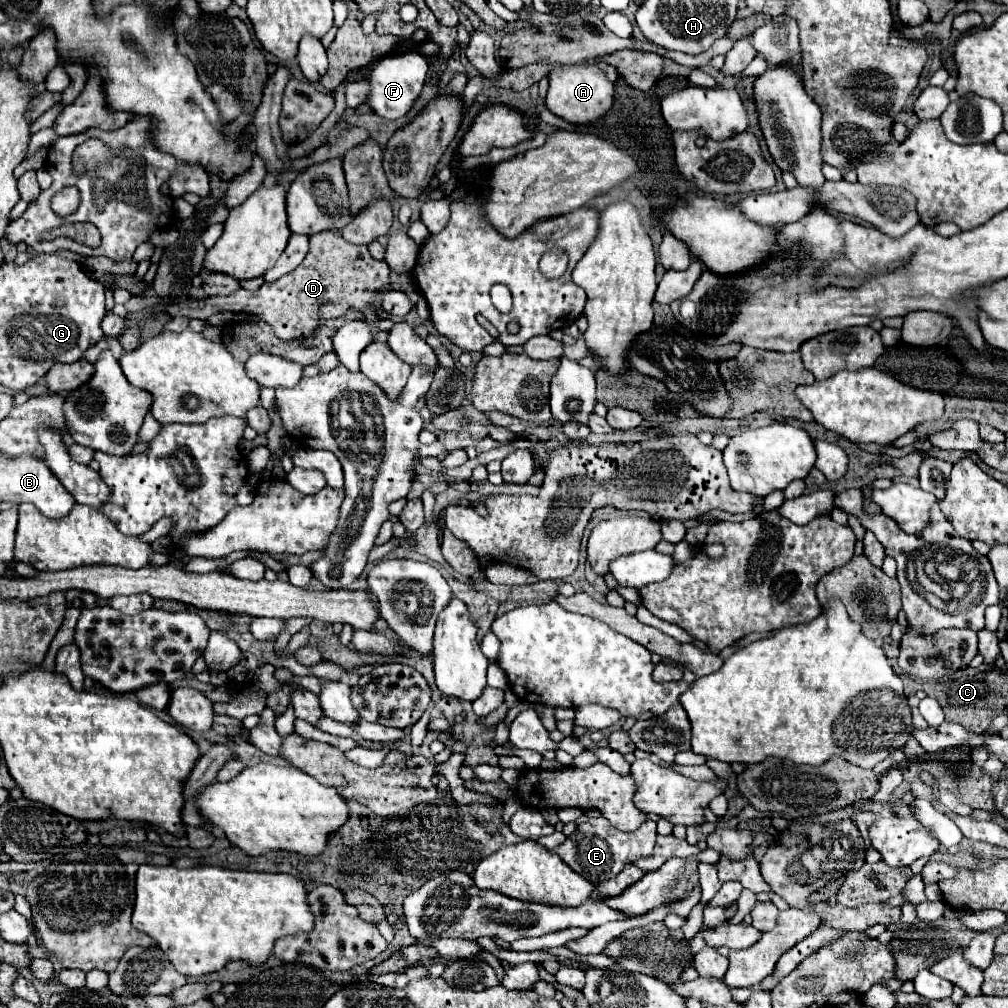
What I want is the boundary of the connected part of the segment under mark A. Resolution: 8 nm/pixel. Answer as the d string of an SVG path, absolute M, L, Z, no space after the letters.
M576 65L576 67L562 67L556 73L550 73L550 89L546 95L546 107L576 125L592 123L600 119L612 107L614 85L606 79L606 75L598 69L598 65Z

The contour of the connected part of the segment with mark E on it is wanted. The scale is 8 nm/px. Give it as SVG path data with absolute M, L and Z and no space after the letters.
M594 817L588 823L578 825L578 829L558 847L552 849L552 853L560 855L560 859L578 875L588 879L592 885L598 885L602 881L608 881L616 877L628 863L636 861L638 857L648 857L654 849L656 841L656 823L646 821L636 831L624 833L614 829L604 817Z

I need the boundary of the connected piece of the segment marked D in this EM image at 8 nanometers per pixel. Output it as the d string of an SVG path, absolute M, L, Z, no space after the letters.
M320 233L320 235L310 237L310 251L308 251L306 259L294 271L286 273L282 279L278 279L274 283L264 283L258 291L238 289L230 297L208 297L204 301L188 299L188 301L172 305L170 311L172 311L172 315L182 315L188 319L208 319L210 315L220 313L220 311L252 313L252 315L258 315L260 319L264 319L274 329L274 335L278 339L294 341L294 339L308 339L320 325L324 325L324 321L328 321L332 317L344 317L348 311L360 313L360 301L368 301L368 297L372 293L386 291L388 287L390 287L390 269L384 261L372 259L372 255L368 253L368 247L364 247L364 245L356 247L354 243L348 243L338 233Z

